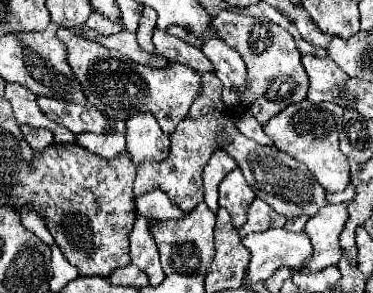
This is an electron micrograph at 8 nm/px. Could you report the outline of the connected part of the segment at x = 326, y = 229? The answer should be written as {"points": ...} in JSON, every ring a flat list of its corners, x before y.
{"points":[[347,203,327,205,315,217,311,217,305,225,305,233,313,243,313,259,305,263,301,271,321,271,329,265,337,265,343,247,339,245,339,235,349,217]]}

